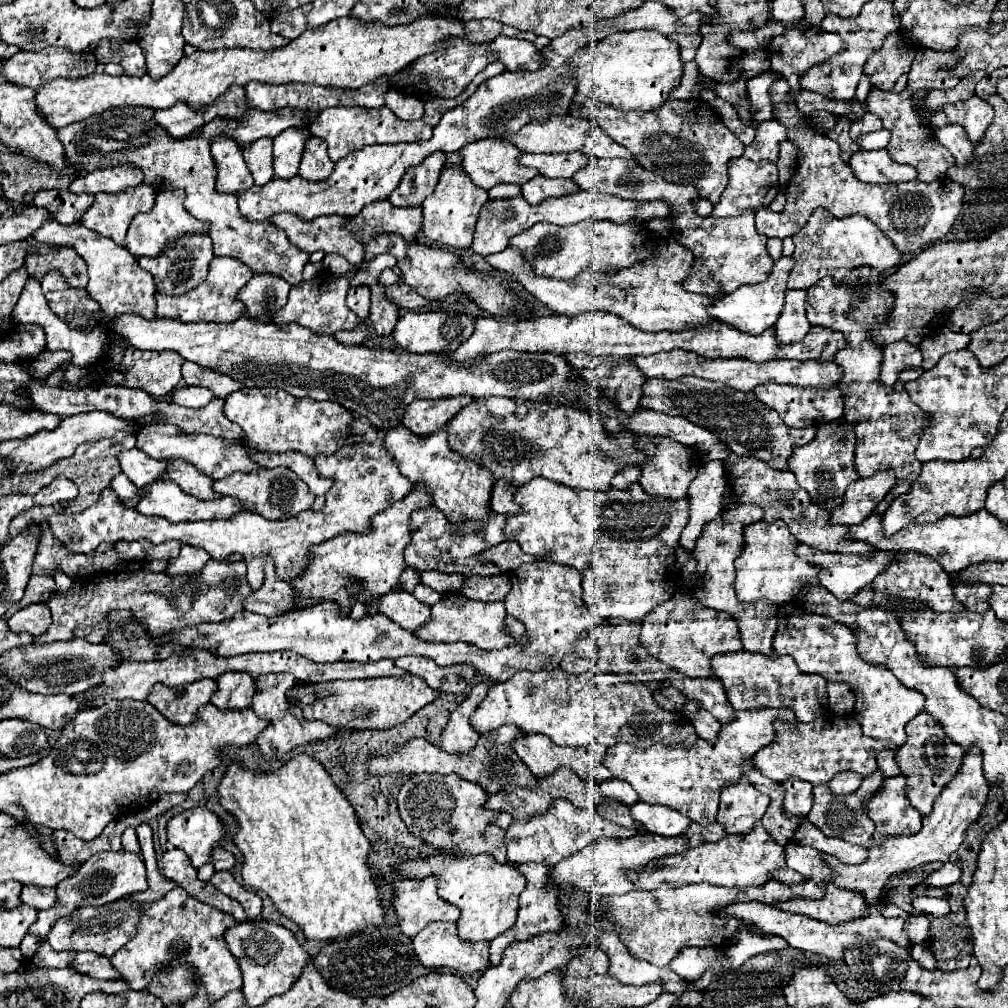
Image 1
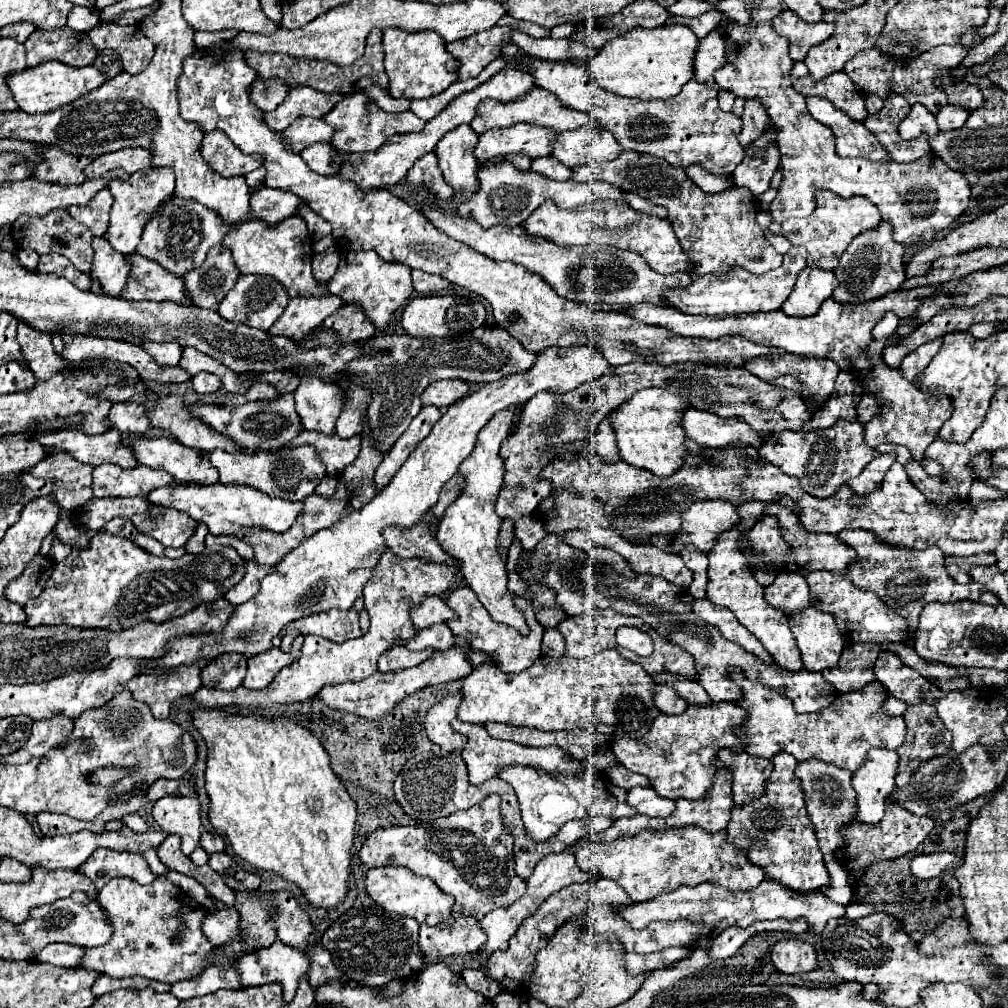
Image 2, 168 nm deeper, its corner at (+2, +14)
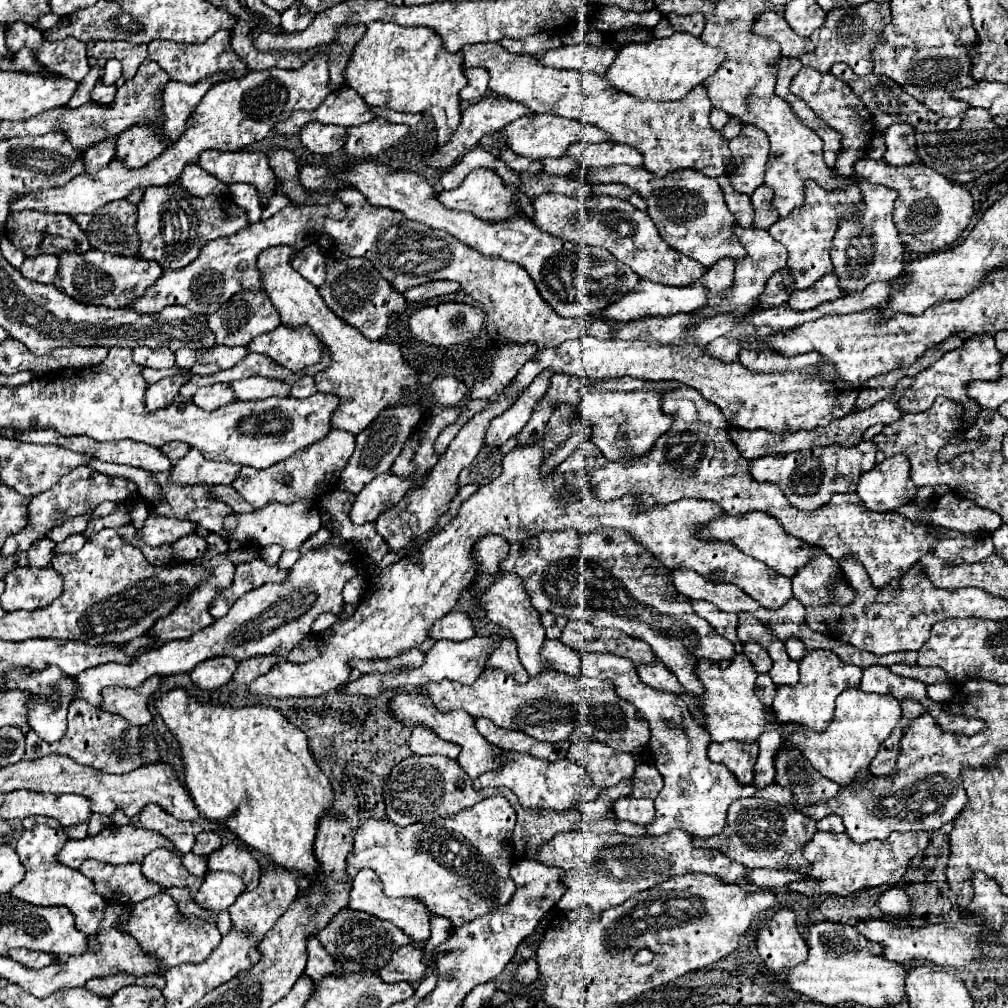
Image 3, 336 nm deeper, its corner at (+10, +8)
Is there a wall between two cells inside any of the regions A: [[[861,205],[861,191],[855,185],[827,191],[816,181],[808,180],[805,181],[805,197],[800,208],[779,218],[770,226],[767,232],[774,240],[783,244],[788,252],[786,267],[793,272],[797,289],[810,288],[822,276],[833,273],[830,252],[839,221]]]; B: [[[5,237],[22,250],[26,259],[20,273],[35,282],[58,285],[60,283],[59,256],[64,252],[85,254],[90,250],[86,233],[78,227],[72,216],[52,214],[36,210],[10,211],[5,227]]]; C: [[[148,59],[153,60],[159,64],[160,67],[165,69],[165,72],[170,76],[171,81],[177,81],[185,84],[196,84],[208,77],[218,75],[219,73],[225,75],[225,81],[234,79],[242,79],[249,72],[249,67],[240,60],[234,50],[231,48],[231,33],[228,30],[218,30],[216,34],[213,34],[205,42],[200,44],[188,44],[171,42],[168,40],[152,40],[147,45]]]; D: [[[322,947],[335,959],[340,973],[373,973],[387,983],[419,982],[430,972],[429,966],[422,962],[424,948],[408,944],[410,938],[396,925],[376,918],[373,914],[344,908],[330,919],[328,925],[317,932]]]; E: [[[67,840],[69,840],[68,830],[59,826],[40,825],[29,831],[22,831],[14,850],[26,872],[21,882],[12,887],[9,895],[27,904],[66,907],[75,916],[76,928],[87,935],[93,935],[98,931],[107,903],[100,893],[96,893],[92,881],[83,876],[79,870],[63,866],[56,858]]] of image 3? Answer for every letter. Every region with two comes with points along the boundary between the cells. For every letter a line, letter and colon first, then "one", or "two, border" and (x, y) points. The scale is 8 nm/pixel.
A: one
B: two, border (27, 257), (39, 253), (48, 253), (58, 257)
C: one
D: two, border (407, 944), (399, 947), (391, 955), (387, 963), (378, 972), (379, 974)
E: one

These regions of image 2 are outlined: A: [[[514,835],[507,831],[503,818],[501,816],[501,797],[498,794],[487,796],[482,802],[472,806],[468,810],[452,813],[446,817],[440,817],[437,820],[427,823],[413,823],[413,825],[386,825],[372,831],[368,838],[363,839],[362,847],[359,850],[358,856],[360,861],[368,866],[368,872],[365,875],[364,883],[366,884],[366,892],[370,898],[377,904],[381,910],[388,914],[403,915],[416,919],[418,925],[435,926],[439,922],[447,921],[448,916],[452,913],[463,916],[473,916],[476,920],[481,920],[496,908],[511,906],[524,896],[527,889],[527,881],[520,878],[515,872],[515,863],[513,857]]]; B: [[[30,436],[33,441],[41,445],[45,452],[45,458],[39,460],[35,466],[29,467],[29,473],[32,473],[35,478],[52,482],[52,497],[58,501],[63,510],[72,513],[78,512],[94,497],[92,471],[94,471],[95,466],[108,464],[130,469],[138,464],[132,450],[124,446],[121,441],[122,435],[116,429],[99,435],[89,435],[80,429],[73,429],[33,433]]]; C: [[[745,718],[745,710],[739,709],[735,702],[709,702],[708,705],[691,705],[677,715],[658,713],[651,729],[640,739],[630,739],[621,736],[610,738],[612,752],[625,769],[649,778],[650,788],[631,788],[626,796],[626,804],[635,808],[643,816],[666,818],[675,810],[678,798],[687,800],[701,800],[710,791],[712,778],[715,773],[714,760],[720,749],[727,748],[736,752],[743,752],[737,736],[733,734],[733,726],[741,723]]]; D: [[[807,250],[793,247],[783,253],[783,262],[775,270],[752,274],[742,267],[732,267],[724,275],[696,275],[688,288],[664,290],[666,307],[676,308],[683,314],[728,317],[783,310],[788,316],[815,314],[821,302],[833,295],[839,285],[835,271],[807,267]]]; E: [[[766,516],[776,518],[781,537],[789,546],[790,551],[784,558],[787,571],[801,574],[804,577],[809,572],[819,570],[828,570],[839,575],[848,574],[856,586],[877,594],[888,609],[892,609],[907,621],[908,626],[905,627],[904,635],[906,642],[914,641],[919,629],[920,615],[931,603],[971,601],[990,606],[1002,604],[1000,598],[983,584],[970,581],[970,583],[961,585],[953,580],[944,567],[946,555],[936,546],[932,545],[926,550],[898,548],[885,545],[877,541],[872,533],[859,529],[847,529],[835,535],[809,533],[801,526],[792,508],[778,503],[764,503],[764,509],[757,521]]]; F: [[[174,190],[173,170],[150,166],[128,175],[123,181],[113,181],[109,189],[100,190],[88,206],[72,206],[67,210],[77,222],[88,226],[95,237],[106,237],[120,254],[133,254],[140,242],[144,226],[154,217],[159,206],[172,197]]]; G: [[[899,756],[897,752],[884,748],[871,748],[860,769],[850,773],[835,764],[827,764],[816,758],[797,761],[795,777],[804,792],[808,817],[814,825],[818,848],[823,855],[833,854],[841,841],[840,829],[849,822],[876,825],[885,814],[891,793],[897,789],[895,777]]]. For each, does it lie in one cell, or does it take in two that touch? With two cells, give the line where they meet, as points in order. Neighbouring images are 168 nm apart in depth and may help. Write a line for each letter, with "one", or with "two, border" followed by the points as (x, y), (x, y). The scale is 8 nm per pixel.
A: two, border (369, 869), (386, 865), (404, 866), (414, 874), (430, 878), (452, 898), (452, 912)
B: two, border (45, 457), (53, 456), (59, 452), (66, 452), (81, 463), (93, 467)
C: two, border (651, 786), (660, 795), (675, 800)
D: two, border (806, 266), (796, 278), (789, 296), (783, 302), (781, 308)
E: two, border (838, 534), (855, 551), (855, 562), (848, 569), (848, 573)
F: two, border (109, 188), (109, 192), (113, 197), (113, 203), (109, 210), (109, 221), (105, 236)
G: two, border (852, 773), (850, 783), (856, 795), (855, 814), (853, 816), (855, 820)

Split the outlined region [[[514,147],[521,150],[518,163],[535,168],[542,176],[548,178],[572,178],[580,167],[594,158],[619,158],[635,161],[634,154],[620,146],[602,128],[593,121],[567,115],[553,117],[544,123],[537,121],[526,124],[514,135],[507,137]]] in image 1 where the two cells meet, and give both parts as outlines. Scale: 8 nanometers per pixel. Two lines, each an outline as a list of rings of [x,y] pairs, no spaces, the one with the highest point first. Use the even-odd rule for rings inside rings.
[[[567,115],[562,117],[553,117],[544,123],[537,121],[526,124],[514,135],[507,137],[508,141],[514,144],[514,147],[521,150],[521,153],[569,153],[580,152],[582,155],[591,156],[594,158],[619,158],[624,160],[635,161],[634,154],[631,154],[627,148],[620,146],[610,136],[603,132],[602,128],[593,121],[575,116]]]
[[[524,152],[520,154],[520,165],[535,168],[548,178],[572,178],[580,167],[590,162],[591,156],[580,152],[543,154]]]

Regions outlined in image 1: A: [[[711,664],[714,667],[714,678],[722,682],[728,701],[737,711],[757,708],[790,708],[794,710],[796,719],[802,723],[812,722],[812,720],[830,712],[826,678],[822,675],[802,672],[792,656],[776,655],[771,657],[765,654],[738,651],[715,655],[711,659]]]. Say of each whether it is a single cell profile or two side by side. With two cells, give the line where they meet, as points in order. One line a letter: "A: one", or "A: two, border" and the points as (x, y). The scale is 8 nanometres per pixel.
A: one

